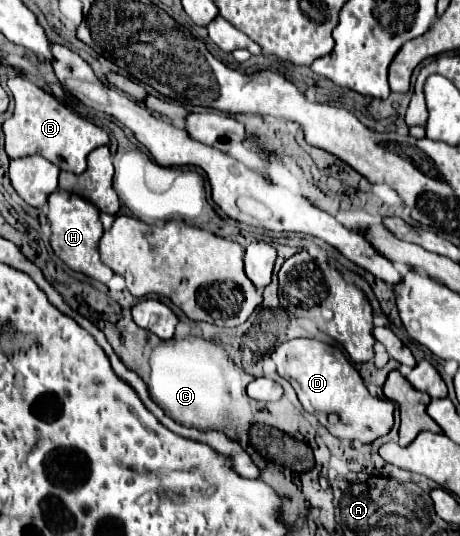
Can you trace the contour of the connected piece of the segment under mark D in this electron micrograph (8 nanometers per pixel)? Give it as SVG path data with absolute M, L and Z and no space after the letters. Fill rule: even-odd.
M292 339L272 351L278 375L294 387L302 407L312 413L334 437L372 443L392 429L394 403L370 395L360 373L336 347L316 339Z

